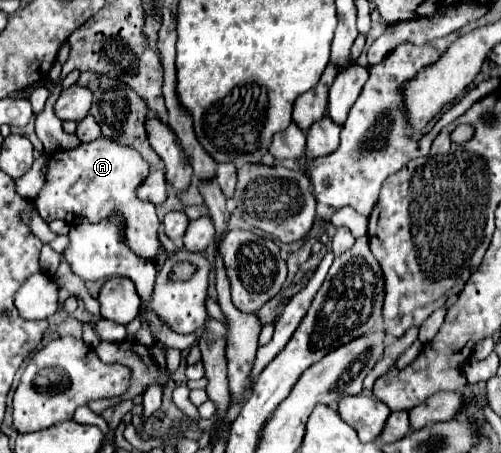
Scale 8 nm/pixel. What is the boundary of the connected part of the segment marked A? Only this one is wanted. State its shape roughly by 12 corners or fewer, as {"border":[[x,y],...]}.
{"border":[[99,138],[49,156],[35,208],[45,222],[119,210],[141,258],[167,254],[137,186],[149,162]]}

